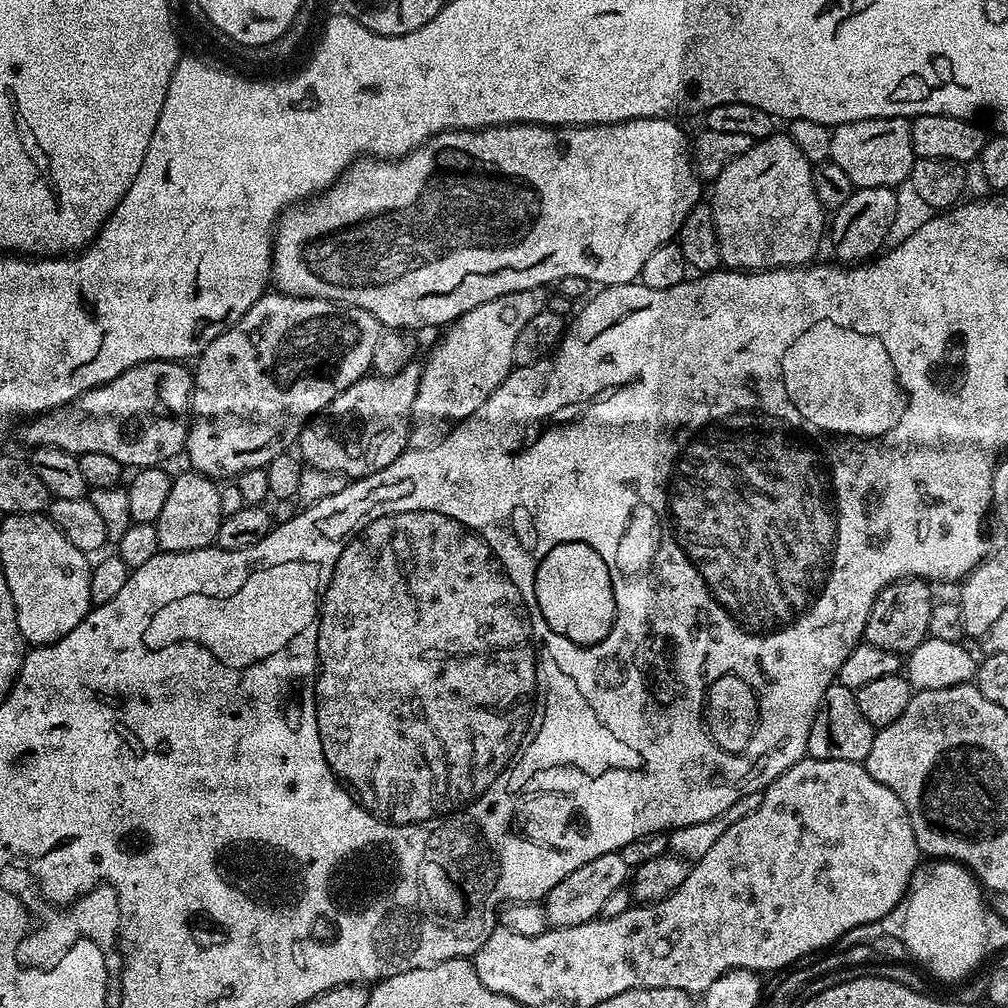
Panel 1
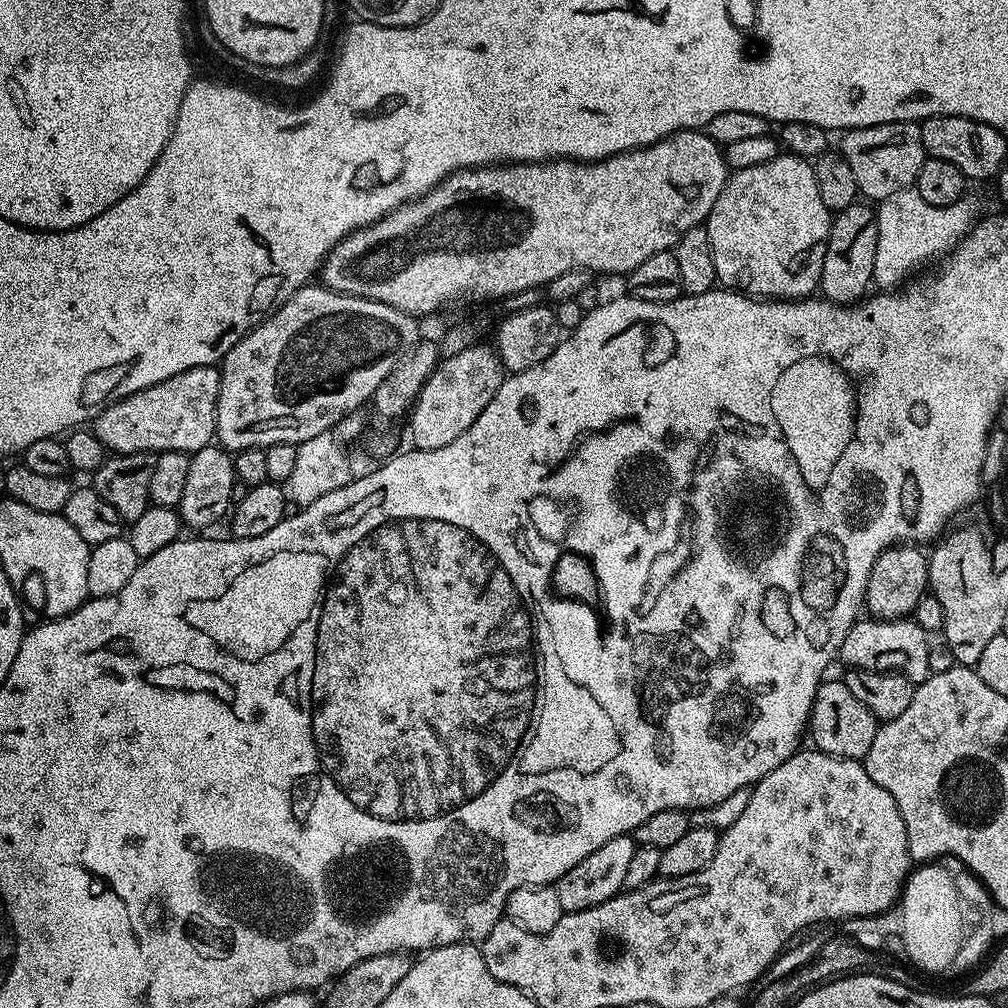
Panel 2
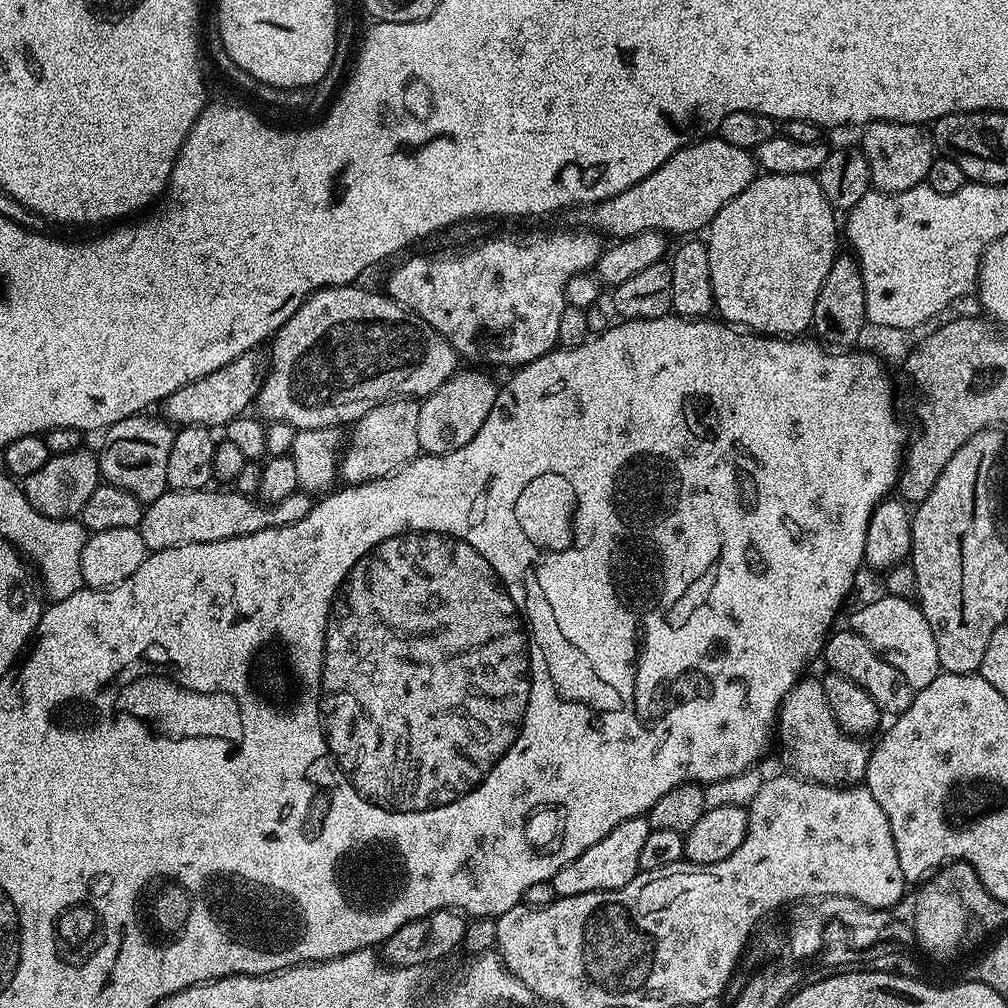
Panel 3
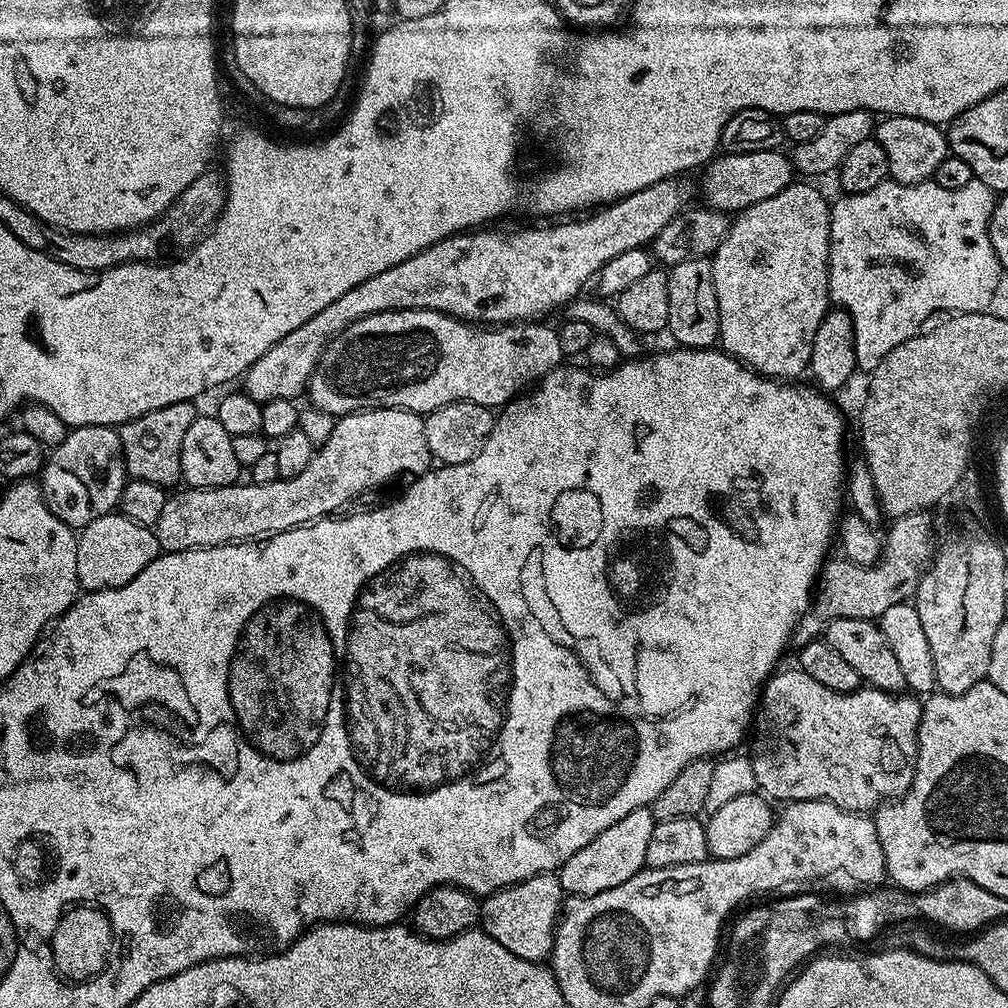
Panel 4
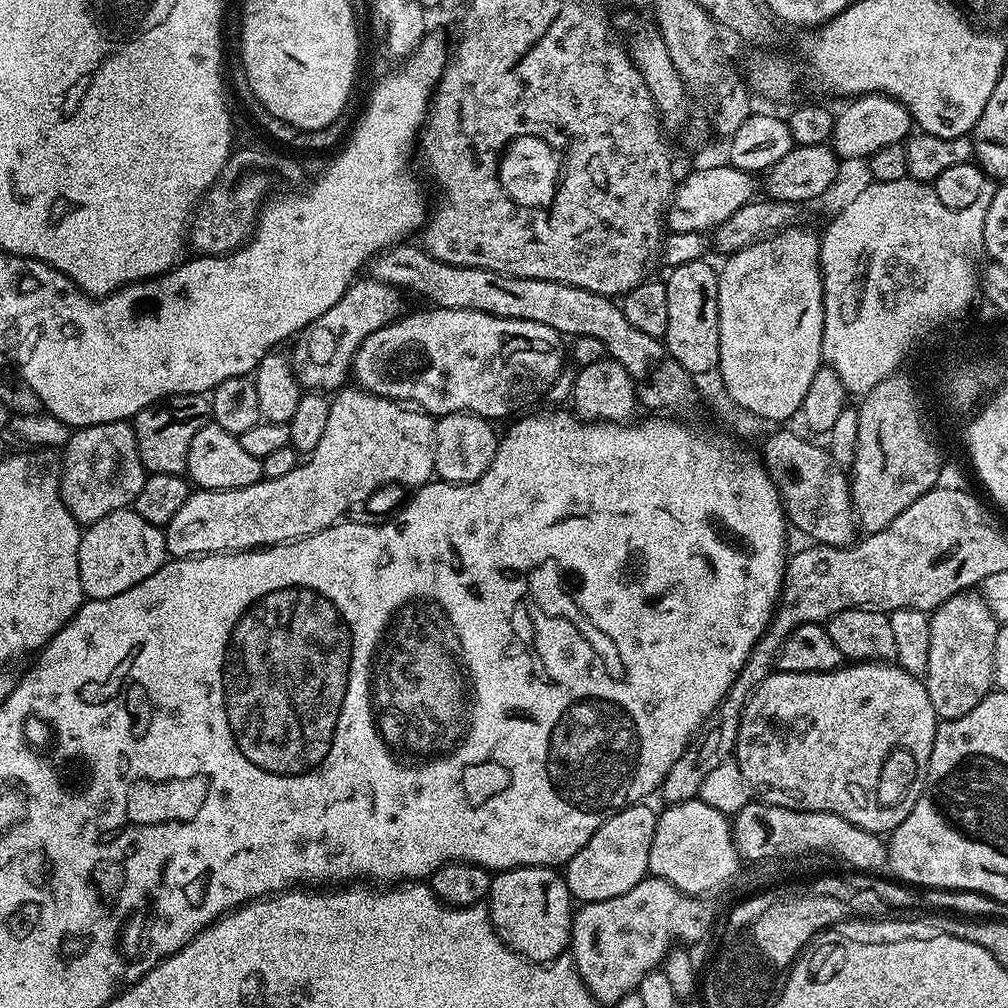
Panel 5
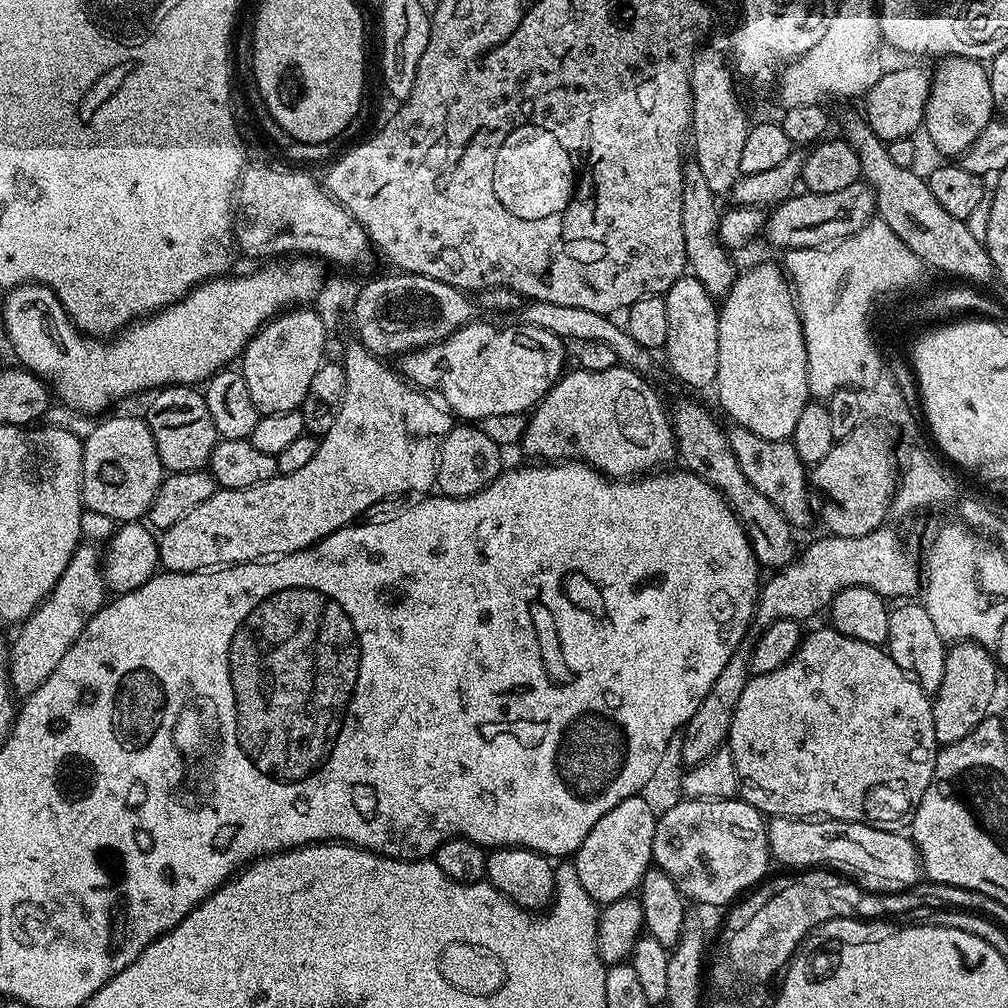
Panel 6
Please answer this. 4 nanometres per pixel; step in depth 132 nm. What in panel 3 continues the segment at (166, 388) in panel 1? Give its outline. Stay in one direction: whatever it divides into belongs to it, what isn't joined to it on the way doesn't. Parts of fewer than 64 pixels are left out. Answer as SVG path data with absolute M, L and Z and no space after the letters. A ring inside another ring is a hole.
M253 350L222 366L222 370L214 370L214 374L206 374L206 378L198 378L174 390L174 394L170 394L162 402L163 419L173 426L197 424L199 428L209 430L223 429L235 416L243 416L253 407L261 383L262 356L259 351Z

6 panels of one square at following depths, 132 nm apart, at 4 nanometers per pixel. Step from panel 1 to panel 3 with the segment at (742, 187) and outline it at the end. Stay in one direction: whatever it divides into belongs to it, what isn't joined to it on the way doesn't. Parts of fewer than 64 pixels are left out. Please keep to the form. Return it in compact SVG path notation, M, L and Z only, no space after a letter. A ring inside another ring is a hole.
M760 174L755 180L738 194L738 198L730 198L718 214L708 223L706 229L706 243L710 254L710 286L714 290L714 308L721 321L732 326L739 326L752 334L763 334L773 338L796 338L807 333L814 318L814 302L818 302L818 290L822 290L822 282L826 282L826 274L830 274L830 266L836 260L836 232L838 236L837 213L832 204L826 202L826 194L822 194L822 186L815 175L806 174Z

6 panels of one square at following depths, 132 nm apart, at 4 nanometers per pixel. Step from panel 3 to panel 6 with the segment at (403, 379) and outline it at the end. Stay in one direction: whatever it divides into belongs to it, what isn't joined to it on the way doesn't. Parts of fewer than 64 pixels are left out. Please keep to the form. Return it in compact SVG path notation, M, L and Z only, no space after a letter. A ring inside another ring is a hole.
M516 322L513 323L513 328L495 328L492 324L476 323L463 324L445 340L401 355L398 368L403 379L429 394L435 394L457 417L460 415L459 419L464 422L484 422L480 420L487 416L512 416L515 412L527 413L535 409L565 371L565 341L550 334L550 330L542 330L529 324Z

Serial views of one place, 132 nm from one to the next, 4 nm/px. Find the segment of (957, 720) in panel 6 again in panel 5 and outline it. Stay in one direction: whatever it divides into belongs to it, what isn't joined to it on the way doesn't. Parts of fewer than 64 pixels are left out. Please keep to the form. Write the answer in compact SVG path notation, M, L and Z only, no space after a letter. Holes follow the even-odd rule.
M969 590L939 604L930 613L928 625L930 658L923 681L930 694L930 706L934 706L940 720L962 718L962 714L970 714L970 710L974 710L974 706L993 691L994 634L998 621L981 593Z

